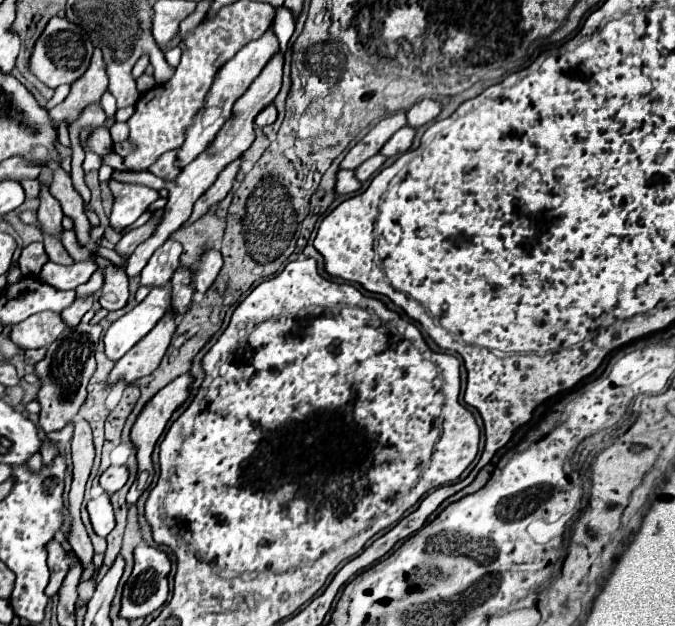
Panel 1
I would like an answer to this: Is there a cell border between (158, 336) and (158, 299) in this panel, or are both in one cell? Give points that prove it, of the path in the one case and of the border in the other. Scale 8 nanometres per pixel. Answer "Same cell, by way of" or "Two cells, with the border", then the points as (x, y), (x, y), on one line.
Two cells, with the border (115, 362), (119, 361), (135, 343), (138, 343), (145, 337), (171, 306)

